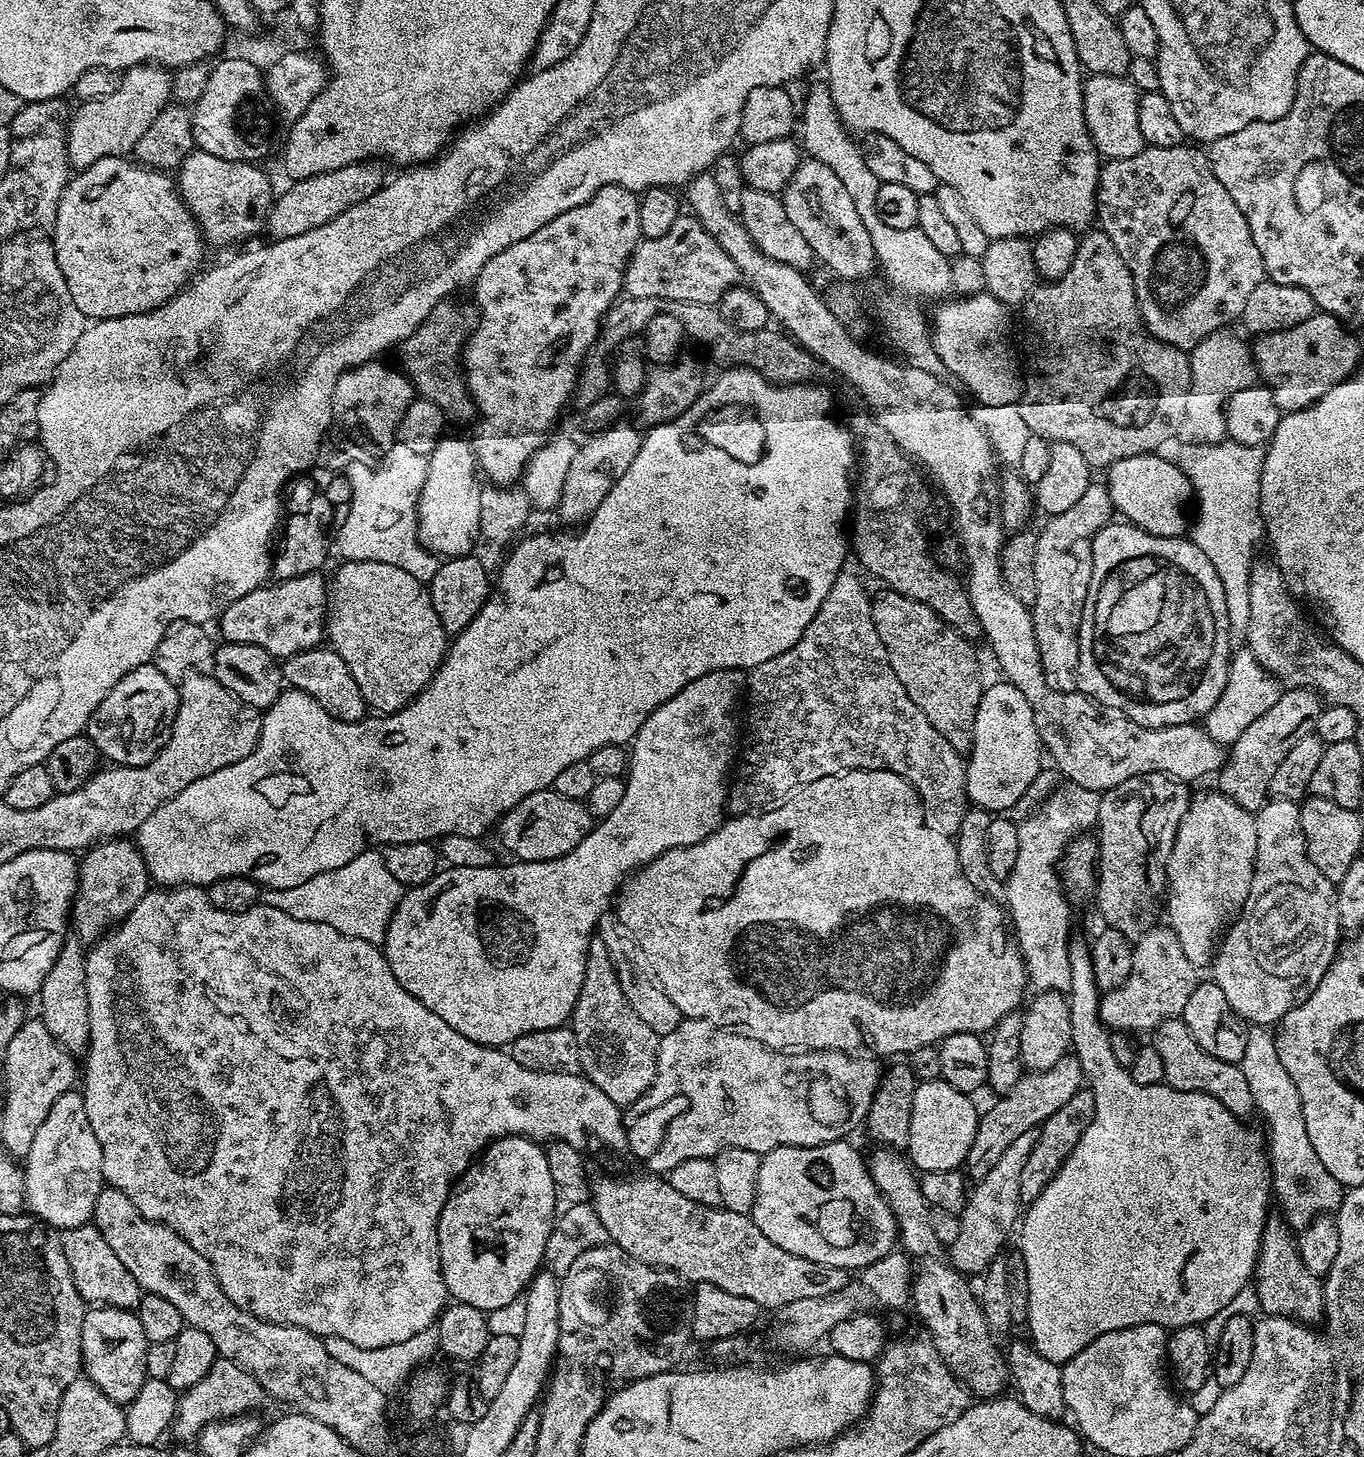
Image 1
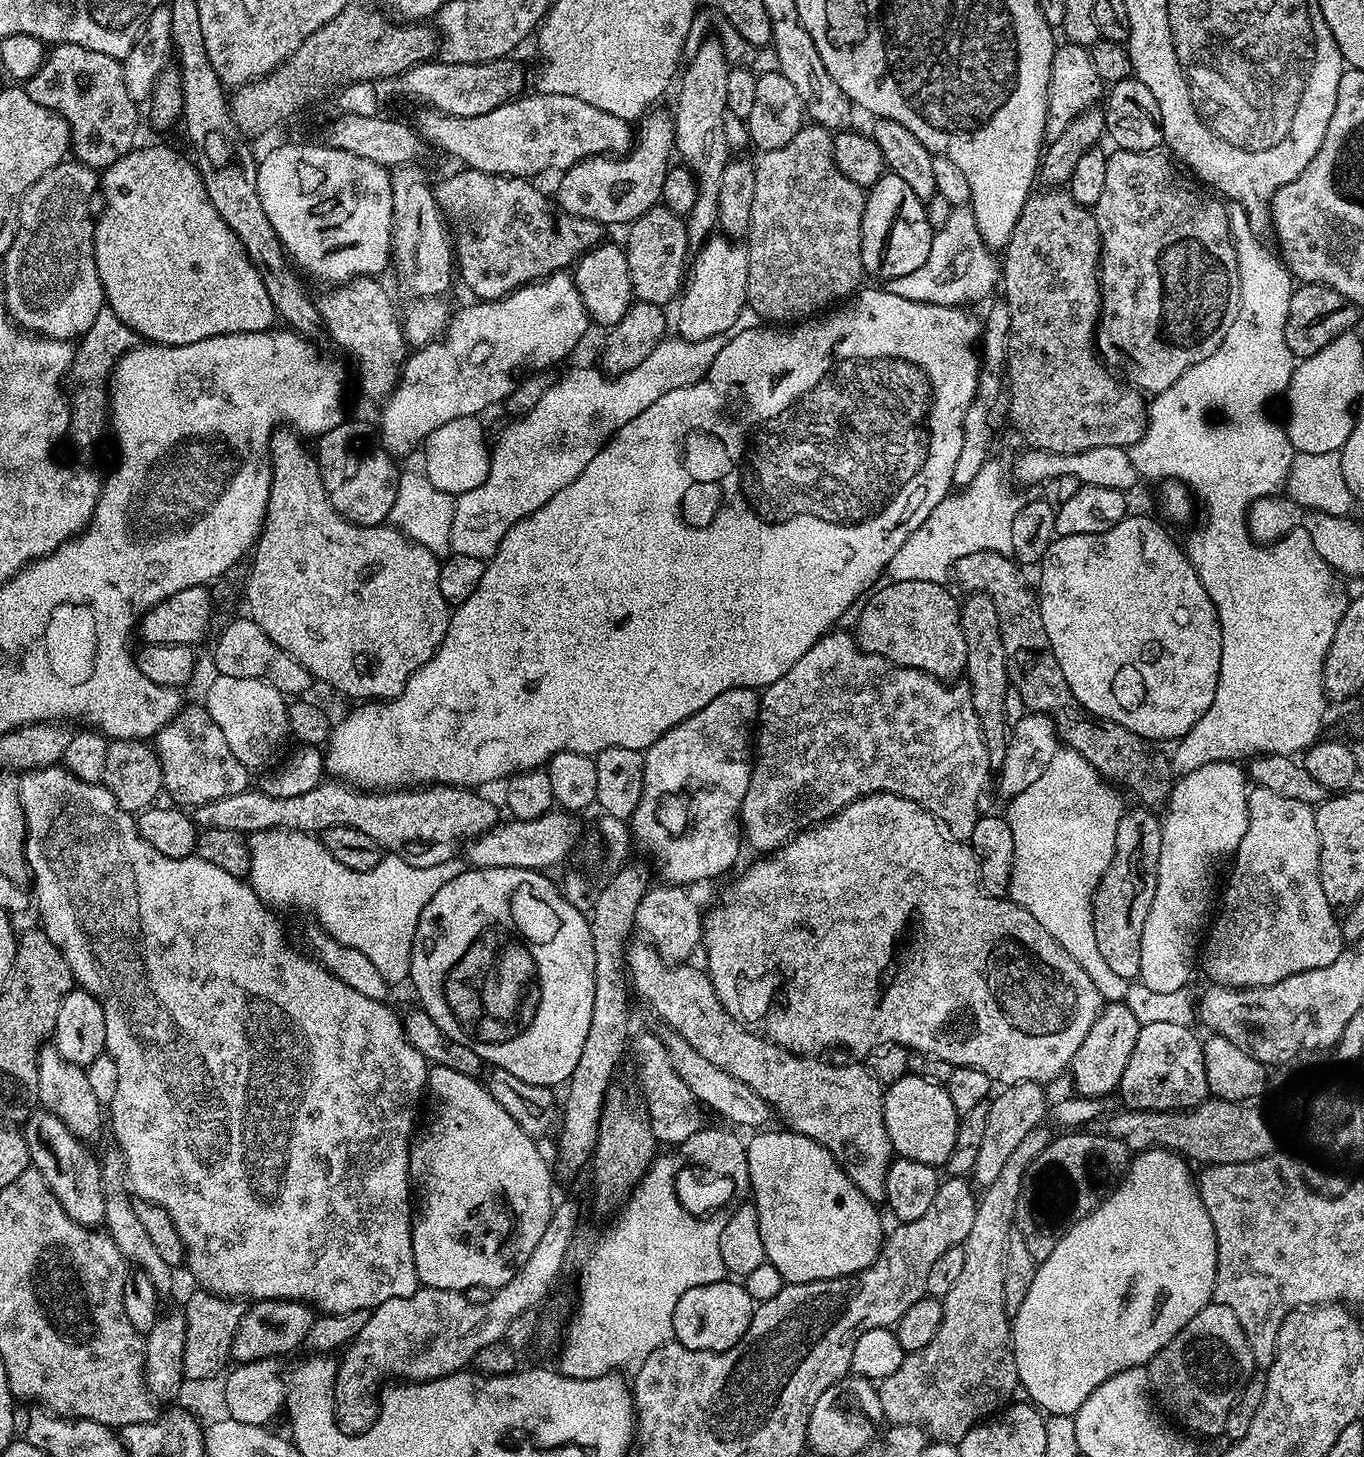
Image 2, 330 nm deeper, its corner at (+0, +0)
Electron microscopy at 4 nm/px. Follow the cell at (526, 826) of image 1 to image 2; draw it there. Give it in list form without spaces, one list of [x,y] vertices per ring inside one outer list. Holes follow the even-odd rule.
[[[328,778],[314,790],[306,790],[306,794],[294,794],[294,798],[270,798],[270,794],[259,790],[223,796],[195,805],[194,819],[201,829],[238,830],[245,834],[265,832],[271,828],[319,834],[330,826],[350,826],[354,830],[362,830],[362,834],[374,838],[374,842],[378,842],[385,853],[410,862],[410,866],[438,866],[448,860],[457,859],[459,852],[456,851],[459,848],[461,851],[469,840],[476,840],[497,826],[495,806],[478,793],[479,791],[471,788],[458,788],[447,784],[405,786],[399,790],[365,790],[335,778]]]

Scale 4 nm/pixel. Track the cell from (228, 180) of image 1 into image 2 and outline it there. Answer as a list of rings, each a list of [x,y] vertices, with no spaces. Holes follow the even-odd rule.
[[[358,276],[343,286],[333,287],[325,296],[316,296],[314,303],[324,320],[327,335],[356,363],[360,388],[372,400],[383,401],[396,388],[404,361],[410,355],[410,345],[404,338],[401,317],[392,306],[379,279]]]

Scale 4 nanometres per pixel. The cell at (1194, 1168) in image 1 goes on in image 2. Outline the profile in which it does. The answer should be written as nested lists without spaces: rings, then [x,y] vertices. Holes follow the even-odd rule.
[[[1147,1148],[1144,1152],[1135,1153],[1131,1157],[1123,1180],[1109,1191],[1103,1202],[1089,1216],[1070,1226],[1070,1230],[1066,1230],[1058,1246],[1054,1246],[1054,1254],[1050,1254],[1050,1258],[1039,1261],[1034,1282],[1030,1282],[1030,1290],[1026,1298],[1022,1298],[1022,1306],[1018,1306],[1018,1314],[1011,1317],[1010,1331],[1014,1362],[1018,1366],[1019,1387],[1029,1396],[1025,1397],[1048,1416],[1075,1417],[1082,1402],[1086,1402],[1086,1398],[1090,1398],[1090,1394],[1094,1394],[1094,1390],[1098,1390],[1098,1386],[1102,1386],[1106,1378],[1127,1368],[1147,1366],[1180,1333],[1182,1326],[1186,1326],[1186,1322],[1190,1322],[1190,1318],[1198,1314],[1198,1310],[1213,1303],[1214,1274],[1218,1266],[1214,1222],[1210,1222],[1210,1214],[1206,1214],[1206,1206],[1200,1197],[1194,1172],[1192,1176],[1188,1167],[1189,1161],[1169,1148]]]

